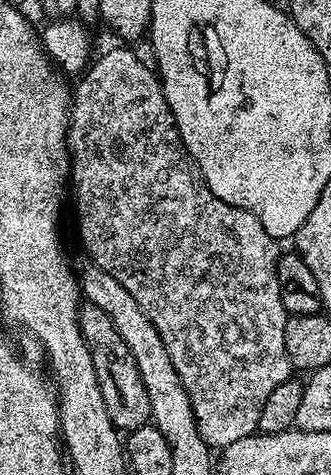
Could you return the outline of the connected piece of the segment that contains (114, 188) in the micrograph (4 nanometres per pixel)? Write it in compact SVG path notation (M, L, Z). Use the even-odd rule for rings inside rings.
M118 46L122 47L114 47L111 51L104 52L99 59L97 56L82 77L86 79L79 78L78 88L75 86L72 91L70 124L66 130L66 145L70 148L68 195L69 198L70 195L74 198L74 219L78 222L78 235L82 238L83 249L90 254L89 262L104 269L104 273L112 273L112 277L116 277L116 281L120 281L120 285L124 285L124 289L132 293L136 305L144 309L148 321L156 325L156 333L160 333L160 341L164 341L164 349L168 349L168 357L172 357L172 365L176 365L176 373L188 393L200 437L212 449L221 449L232 445L232 441L240 441L240 437L248 437L258 431L264 401L268 401L272 391L292 375L288 349L284 349L284 325L288 316L284 301L280 301L280 281L276 281L279 244L266 232L264 225L256 221L252 213L220 201L220 197L216 197L216 193L208 189L194 158L187 153L176 121L168 109L162 80L155 71L148 69L134 56L129 46Z

